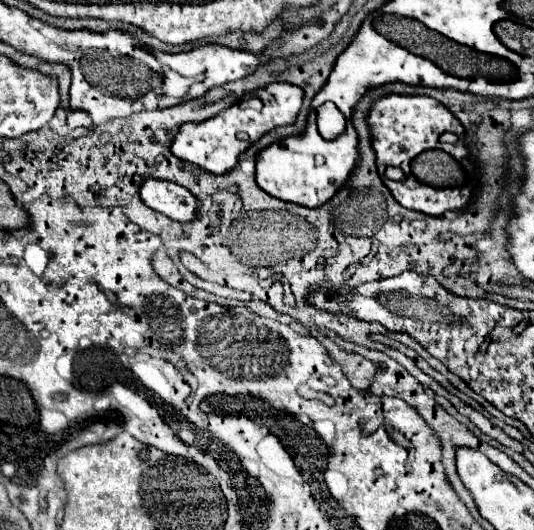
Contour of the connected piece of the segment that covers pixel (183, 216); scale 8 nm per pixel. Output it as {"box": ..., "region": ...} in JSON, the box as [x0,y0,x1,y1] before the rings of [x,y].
{"box":[140,179,198,223],"region":[[[148,179],[140,187],[140,197],[148,207],[174,221],[190,223],[198,219],[198,199],[172,181]]]}

